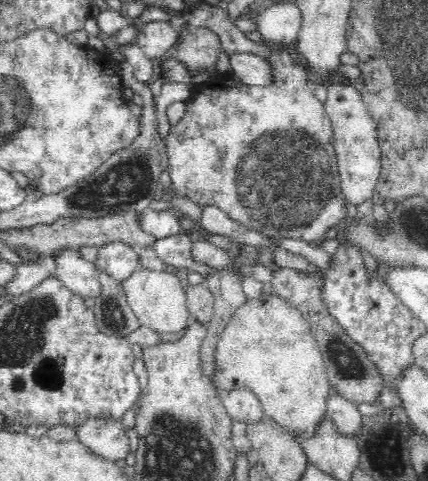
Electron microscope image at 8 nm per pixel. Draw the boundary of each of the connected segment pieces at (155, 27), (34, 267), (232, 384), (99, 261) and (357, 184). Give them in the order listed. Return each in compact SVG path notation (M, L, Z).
M150 21L138 28L135 39L137 45L148 58L160 58L166 56L176 44L178 29L170 25L168 21Z
M52 257L38 260L34 264L22 264L19 268L21 268L20 279L14 281L14 284L4 286L4 298L1 298L3 301L8 301L10 298L14 300L28 293L32 288L39 286L50 273L55 272Z
M274 291L271 294L263 292L258 298L245 299L232 310L225 324L219 324L218 340L214 348L215 385L222 392L236 388L250 389L263 404L266 416L272 417L292 436L299 431L312 433L320 414L325 412L324 402L331 386L326 370L311 321L298 307Z
M116 240L98 247L95 265L111 274L119 282L142 266L137 247L122 240Z
M343 76L332 87L327 88L326 109L330 124L333 128L335 157L339 175L339 191L349 210L354 210L362 202L373 197L373 191L379 178L379 158L381 151L378 141L374 139L374 121L362 107L362 99L358 91L347 85L348 79Z

